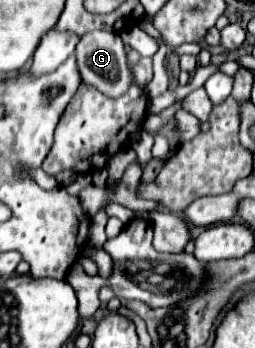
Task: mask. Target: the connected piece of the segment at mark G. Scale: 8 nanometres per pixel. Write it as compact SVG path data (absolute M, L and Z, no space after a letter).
M92 31L80 37L76 45L76 63L84 83L100 89L108 97L122 95L130 85L130 71L126 65L126 51L120 35L110 31Z

